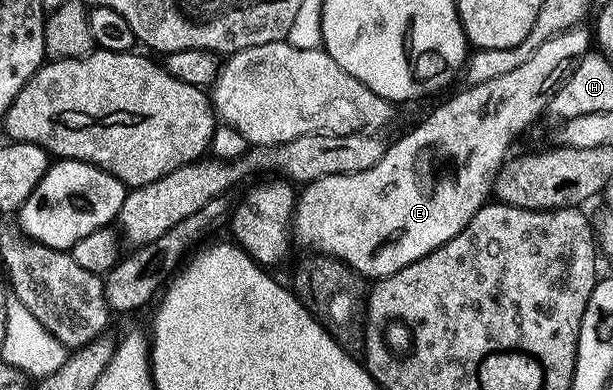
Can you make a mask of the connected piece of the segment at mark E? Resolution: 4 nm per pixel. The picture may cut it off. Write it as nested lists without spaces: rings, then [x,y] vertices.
[[[585,25],[575,26],[573,30],[566,30],[563,34],[552,36],[552,40],[545,42],[541,48],[536,48],[536,52],[532,56],[528,56],[528,60],[524,60],[524,64],[520,64],[520,68],[516,68],[504,76],[496,76],[496,80],[484,80],[484,84],[480,84],[479,86],[467,85],[465,87],[466,90],[452,95],[447,102],[440,103],[419,126],[412,127],[403,138],[396,139],[391,146],[389,143],[383,149],[380,160],[376,164],[372,164],[372,168],[364,168],[364,172],[324,176],[315,182],[305,183],[301,187],[294,204],[294,217],[292,219],[293,241],[297,245],[299,242],[300,245],[307,246],[310,252],[313,252],[315,255],[325,256],[327,258],[339,258],[345,266],[351,266],[357,274],[362,275],[367,280],[377,280],[400,272],[400,268],[404,268],[416,260],[428,256],[428,252],[432,252],[436,248],[440,248],[440,244],[452,240],[452,236],[456,236],[456,232],[460,232],[466,227],[468,220],[472,220],[472,216],[476,216],[478,209],[487,205],[494,188],[494,179],[497,178],[498,171],[502,168],[502,163],[507,161],[508,155],[511,153],[509,150],[510,145],[514,142],[514,136],[520,133],[529,122],[534,122],[542,113],[544,115],[547,113],[554,93],[565,84],[566,79],[569,78],[575,66],[578,65],[578,61],[585,54],[591,53],[592,34],[591,31],[589,34],[586,29],[587,27]]]

